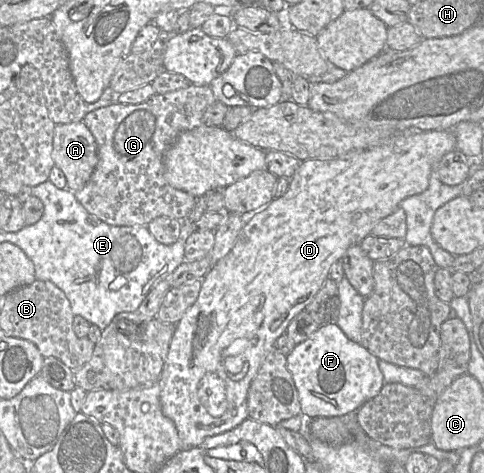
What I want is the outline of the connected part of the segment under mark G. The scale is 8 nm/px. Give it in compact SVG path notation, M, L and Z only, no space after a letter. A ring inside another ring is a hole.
M190 84L184 89L154 94L140 104L116 103L87 113L82 122L96 140L98 163L86 185L74 192L76 199L88 213L114 226L147 226L153 219L161 216L185 219L195 206L197 198L168 184L164 178L164 154L180 134L202 125L206 109L215 101L209 86Z

